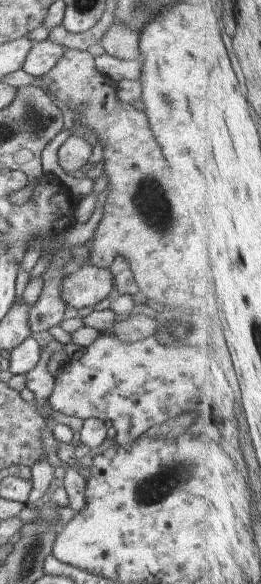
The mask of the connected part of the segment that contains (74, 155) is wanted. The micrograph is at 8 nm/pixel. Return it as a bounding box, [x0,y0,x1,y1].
[56,132,91,174]

